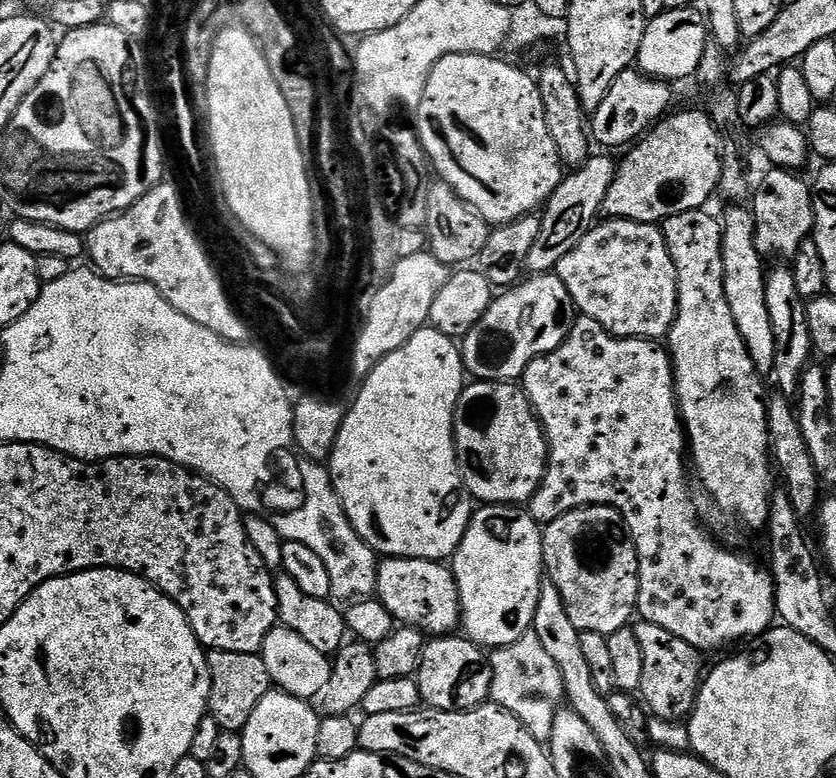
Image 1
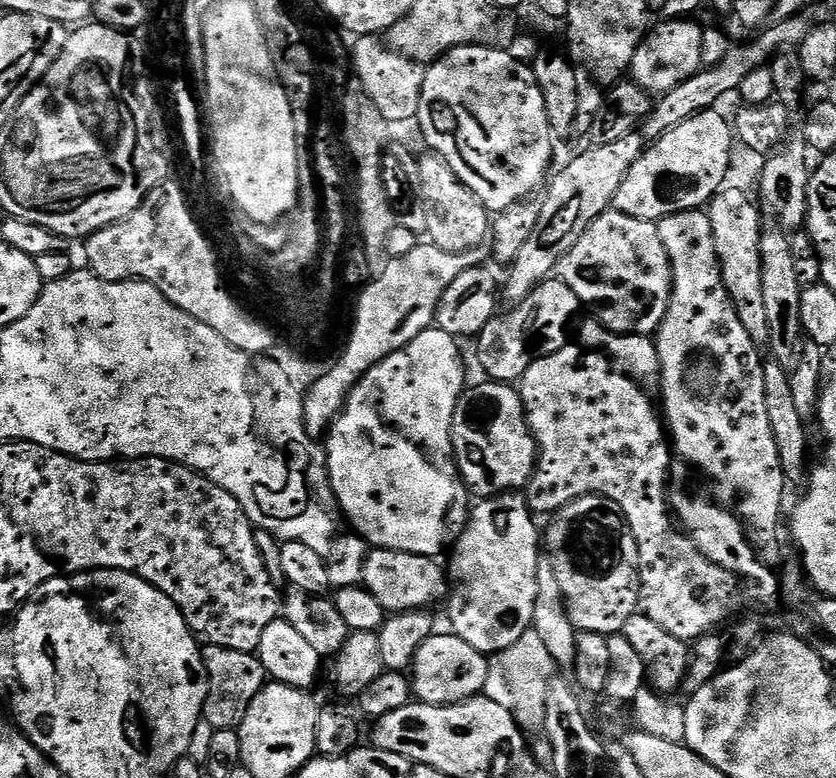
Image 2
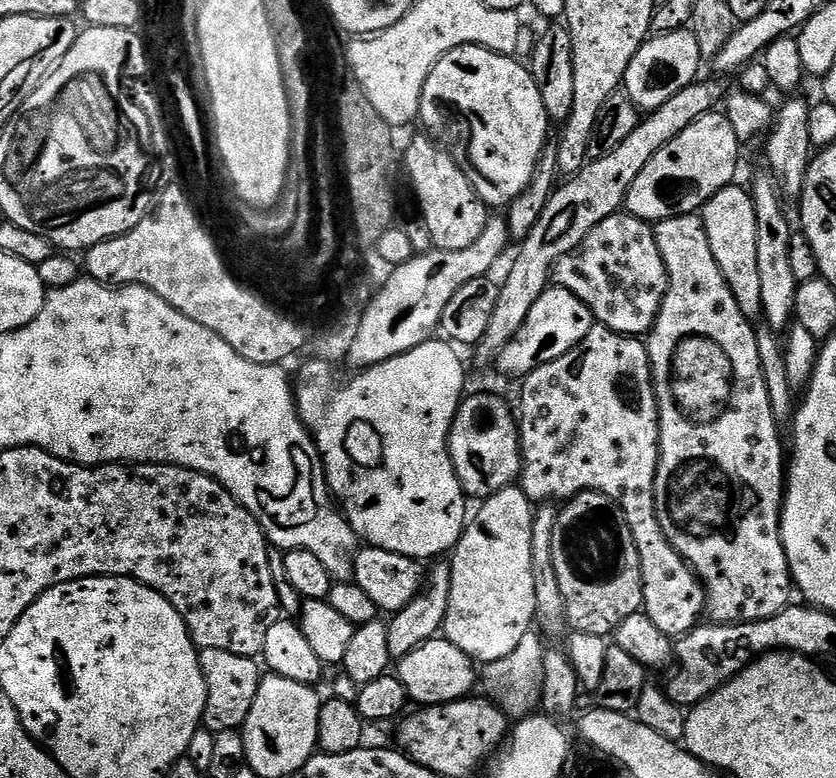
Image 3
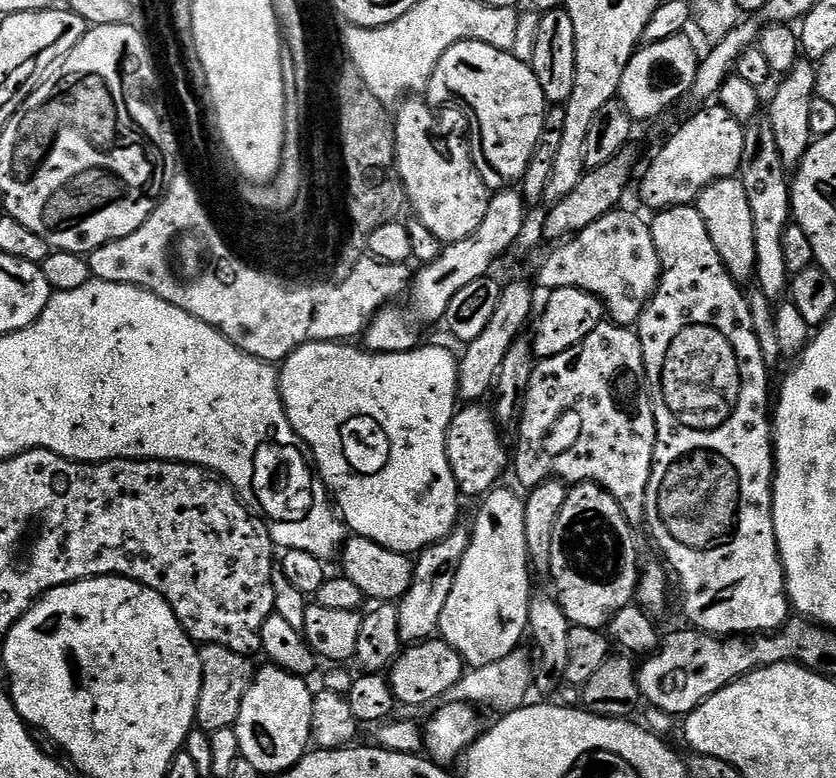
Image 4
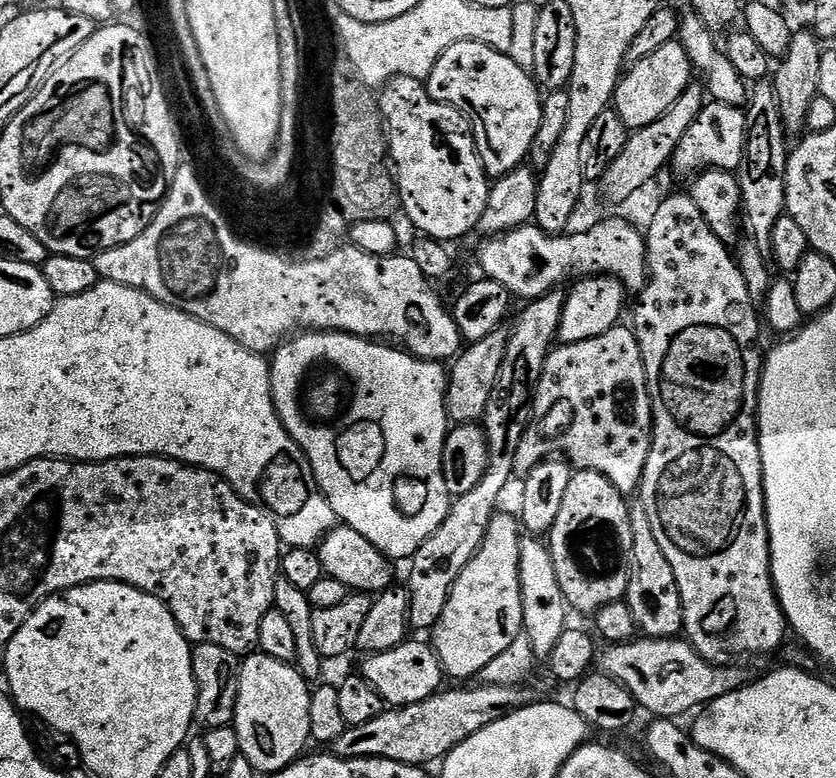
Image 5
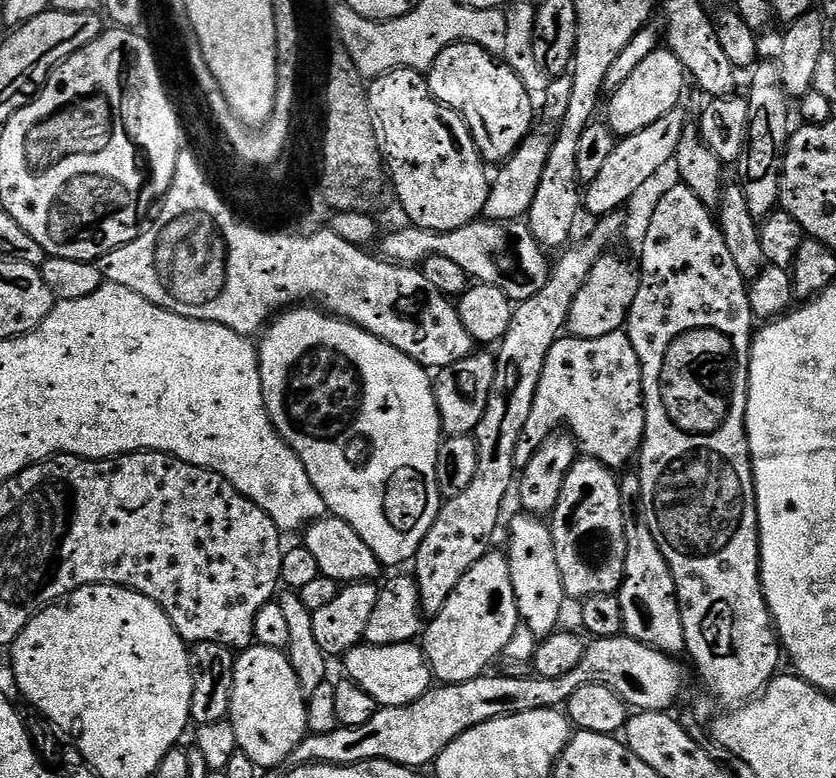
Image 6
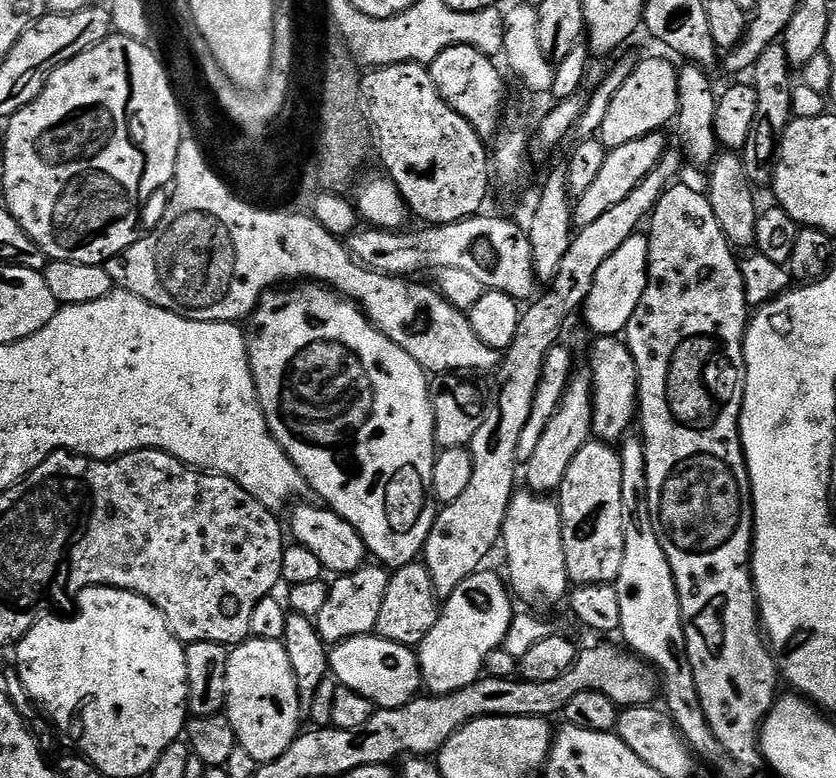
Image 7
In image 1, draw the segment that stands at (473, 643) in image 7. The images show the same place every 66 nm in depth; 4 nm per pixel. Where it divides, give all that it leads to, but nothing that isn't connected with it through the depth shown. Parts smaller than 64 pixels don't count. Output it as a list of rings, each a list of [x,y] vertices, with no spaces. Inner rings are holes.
[[[486,504],[472,514],[462,542],[450,557],[460,595],[462,632],[485,650],[508,647],[528,633],[534,622],[540,586],[546,576],[541,525],[523,507]]]

